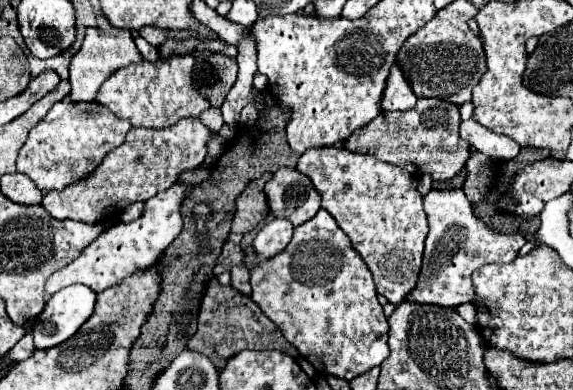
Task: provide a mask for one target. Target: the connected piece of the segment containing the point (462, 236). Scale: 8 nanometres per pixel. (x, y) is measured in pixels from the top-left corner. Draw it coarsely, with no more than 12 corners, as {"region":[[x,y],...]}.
{"region":[[464,191],[424,195],[430,233],[410,303],[474,299],[472,271],[526,243],[478,217]]}

